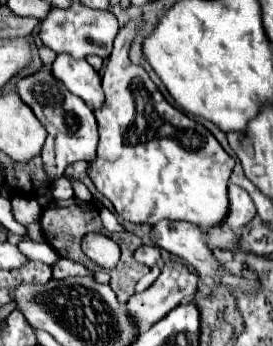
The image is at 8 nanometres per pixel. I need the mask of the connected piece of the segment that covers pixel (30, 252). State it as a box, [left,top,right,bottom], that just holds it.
[17,240,59,266]

